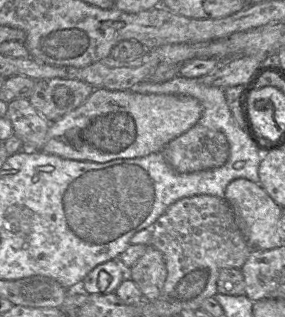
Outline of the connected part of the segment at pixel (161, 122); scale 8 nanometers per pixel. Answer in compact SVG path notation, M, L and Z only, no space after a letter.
M95 89L81 106L50 124L42 152L97 163L145 157L161 152L169 142L198 124L202 114L201 103L187 95Z

